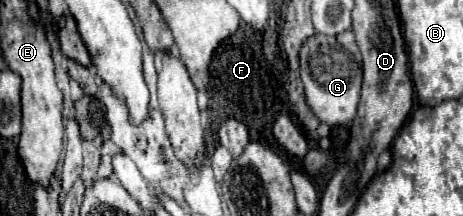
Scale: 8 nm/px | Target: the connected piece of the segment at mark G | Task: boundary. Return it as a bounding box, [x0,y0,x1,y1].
[298,30,362,126]

